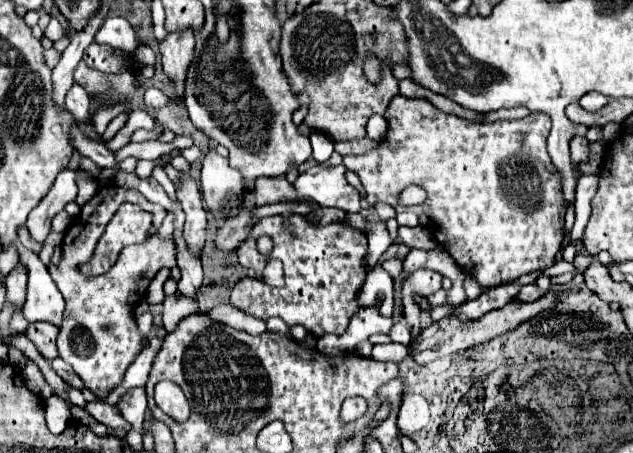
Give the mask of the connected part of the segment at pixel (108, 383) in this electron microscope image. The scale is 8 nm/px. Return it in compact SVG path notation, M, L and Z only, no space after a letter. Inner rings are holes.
M110 186L110 190L98 190L98 194L82 208L80 218L72 222L68 232L62 240L62 260L56 266L50 266L48 272L52 280L56 282L58 290L62 292L66 300L64 310L64 322L60 326L58 334L58 354L62 360L66 360L76 374L82 378L84 386L96 396L104 398L108 396L116 386L122 384L124 374L128 366L136 360L136 356L146 348L148 340L142 336L136 328L134 320L134 308L146 298L146 288L150 280L156 276L156 272L162 266L174 266L174 242L160 240L159 228L166 216L166 210L162 206L156 206L148 202L140 192L128 192L128 190L116 190ZM124 202L138 204L142 210L150 212L153 216L153 226L156 233L148 242L126 246L118 257L118 262L110 272L98 278L86 278L78 266L86 260L90 260L96 242L100 234L104 232L104 226L108 224L108 218L114 216L114 208L118 208Z

